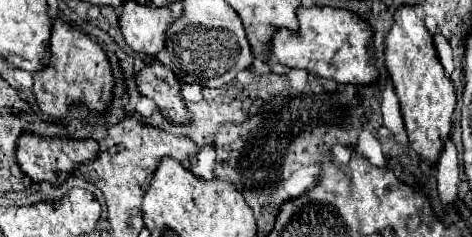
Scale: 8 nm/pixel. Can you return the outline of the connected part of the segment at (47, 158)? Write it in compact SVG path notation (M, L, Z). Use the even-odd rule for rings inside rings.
M24 133L18 139L18 165L24 175L28 175L32 181L50 181L50 183L64 183L68 179L68 173L72 171L74 163L78 161L90 161L98 153L98 143L94 139L68 139L68 137L42 137L36 133Z

